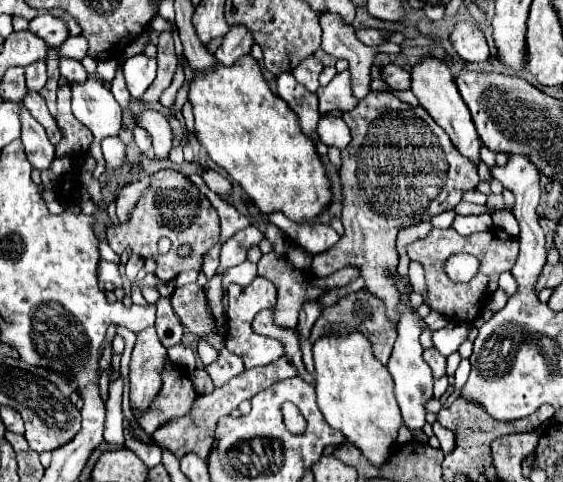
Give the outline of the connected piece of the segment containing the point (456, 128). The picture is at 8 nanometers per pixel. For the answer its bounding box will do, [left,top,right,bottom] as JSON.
[411,58,481,164]

